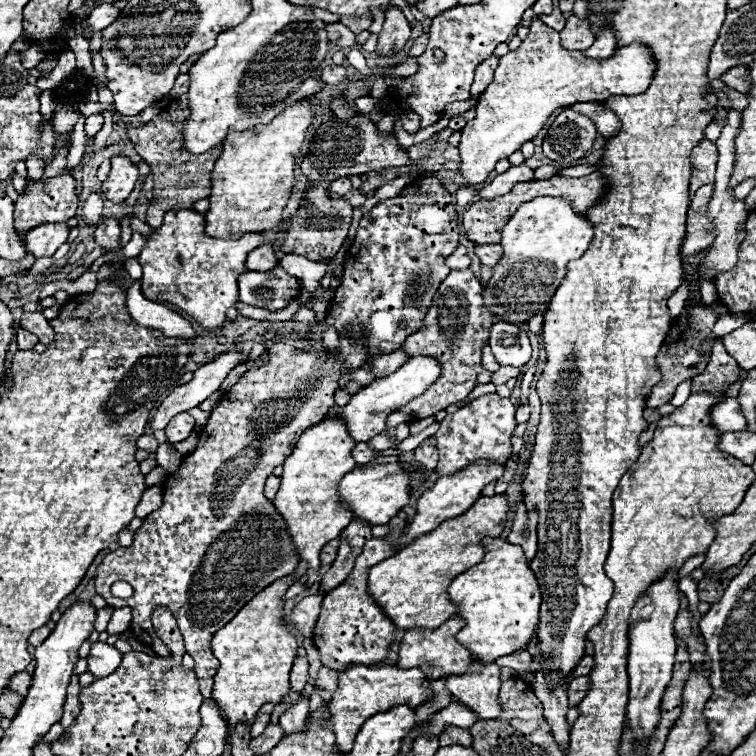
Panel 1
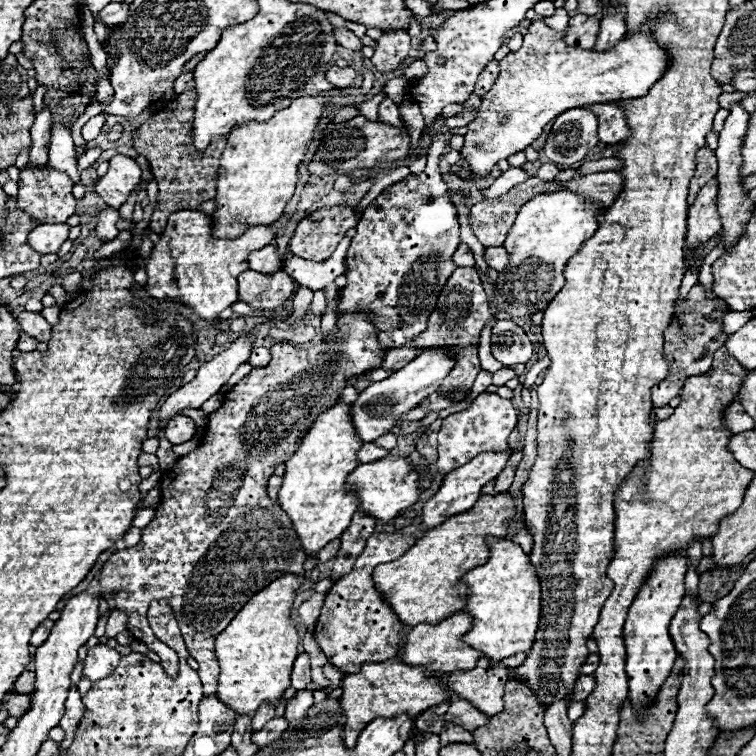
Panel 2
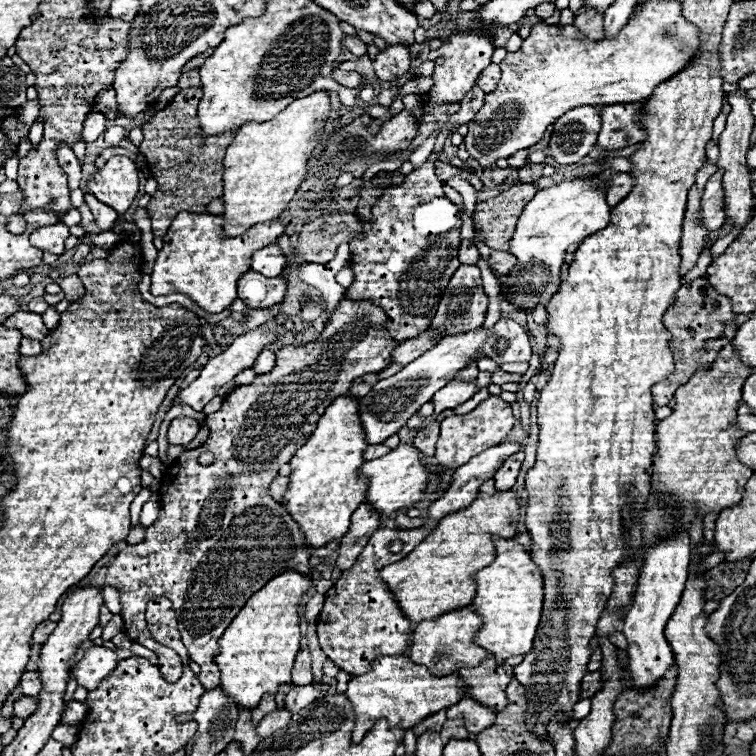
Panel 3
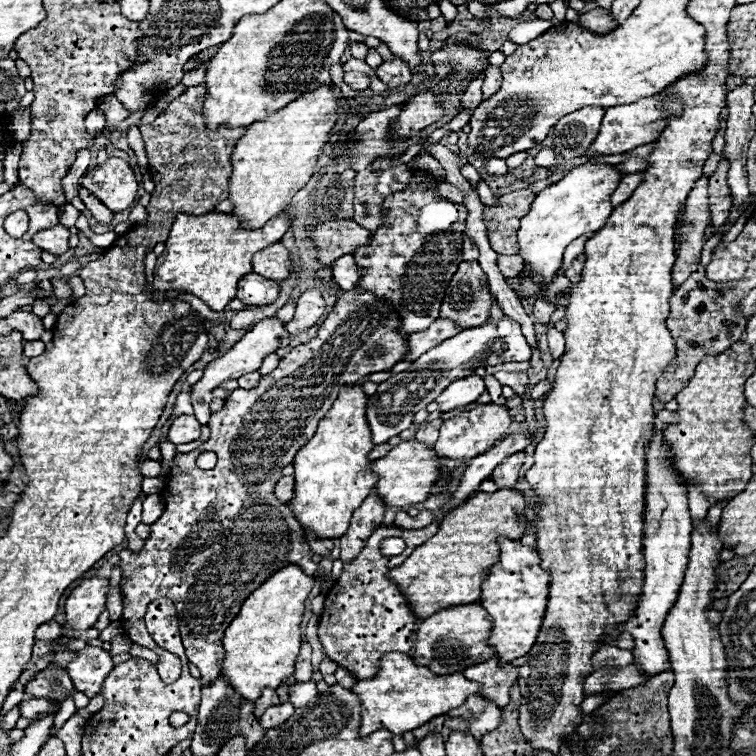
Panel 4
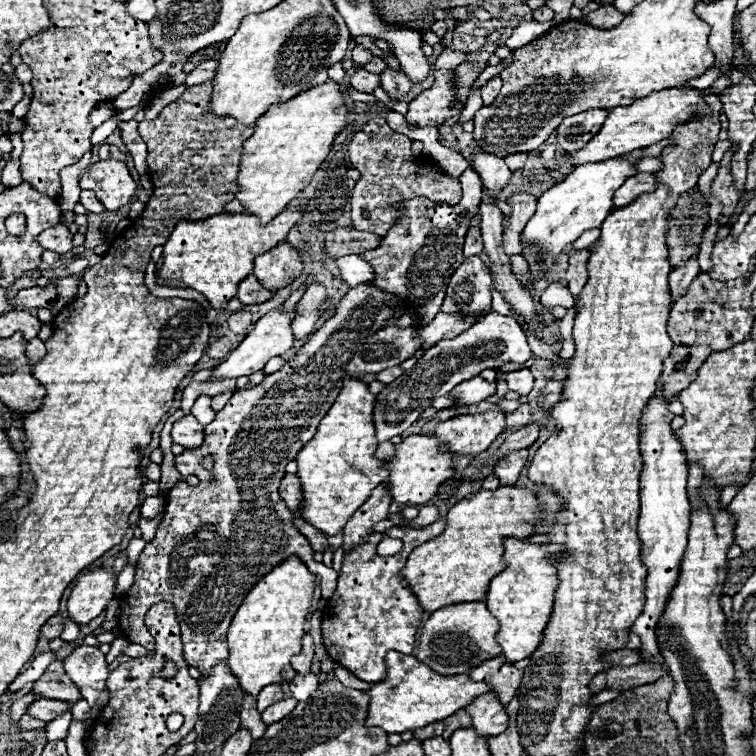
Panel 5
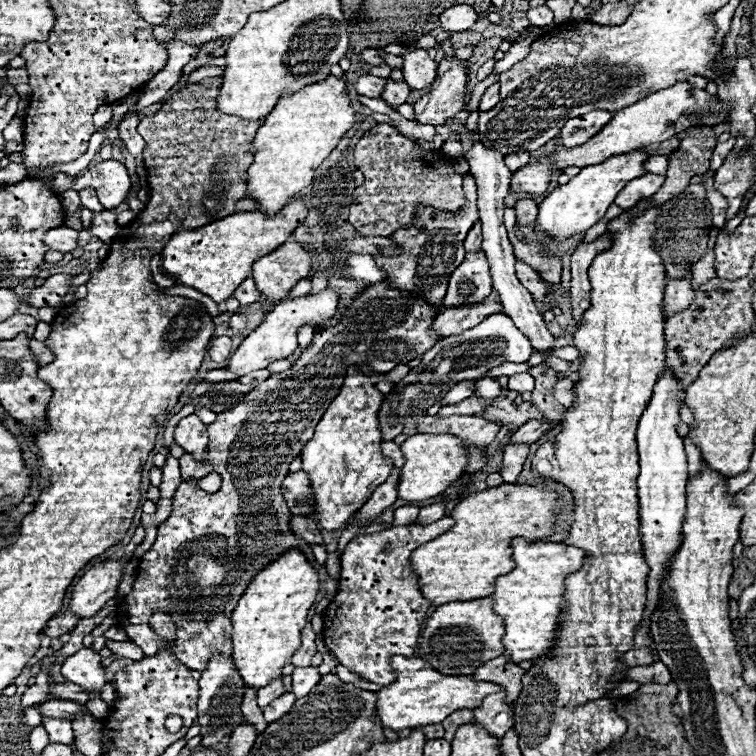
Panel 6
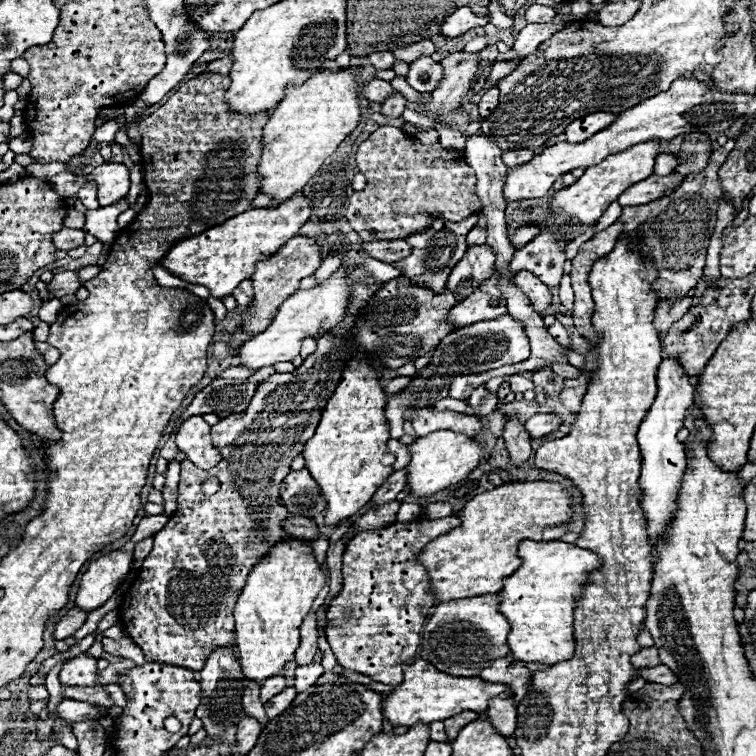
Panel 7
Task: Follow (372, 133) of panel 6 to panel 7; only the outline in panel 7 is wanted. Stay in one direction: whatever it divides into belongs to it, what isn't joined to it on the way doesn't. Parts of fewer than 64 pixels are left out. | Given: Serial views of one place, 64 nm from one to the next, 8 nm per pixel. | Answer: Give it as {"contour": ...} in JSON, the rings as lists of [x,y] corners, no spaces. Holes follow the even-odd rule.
{"contour":[[[380,126],[358,146],[356,162],[368,184],[350,198],[346,220],[362,242],[404,240],[410,234],[424,232],[434,218],[458,222],[482,212],[474,170],[466,164],[462,152],[444,148],[440,142],[424,146],[400,128]]]}

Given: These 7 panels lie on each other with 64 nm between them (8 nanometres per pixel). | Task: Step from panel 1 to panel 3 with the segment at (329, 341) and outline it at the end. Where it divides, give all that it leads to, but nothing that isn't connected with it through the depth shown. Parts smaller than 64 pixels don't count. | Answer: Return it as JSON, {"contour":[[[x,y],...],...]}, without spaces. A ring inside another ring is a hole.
{"contour":[[[342,244],[342,246],[338,248],[336,258],[334,258],[332,262],[322,264],[322,266],[320,266],[320,264],[304,264],[304,266],[298,266],[298,268],[296,268],[298,276],[300,276],[306,284],[314,286],[314,288],[322,294],[322,298],[324,298],[324,302],[326,302],[328,318],[330,318],[330,314],[334,312],[334,308],[338,306],[338,300],[346,294],[346,290],[340,288],[340,284],[334,280],[334,276],[336,276],[336,272],[338,272],[340,268],[346,266],[346,260],[348,260],[348,258],[350,258],[350,250],[348,250],[346,244]]]}

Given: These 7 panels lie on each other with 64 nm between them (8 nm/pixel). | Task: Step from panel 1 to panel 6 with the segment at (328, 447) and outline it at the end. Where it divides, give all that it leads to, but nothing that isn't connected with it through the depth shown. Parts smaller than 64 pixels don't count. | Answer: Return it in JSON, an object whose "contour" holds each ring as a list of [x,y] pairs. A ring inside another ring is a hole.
{"contour":[[[366,373],[345,376],[338,396],[318,422],[314,438],[302,448],[302,470],[312,482],[318,506],[314,518],[328,532],[344,528],[394,468],[394,462],[382,454],[382,440],[378,440],[378,404],[382,404],[382,396]]]}

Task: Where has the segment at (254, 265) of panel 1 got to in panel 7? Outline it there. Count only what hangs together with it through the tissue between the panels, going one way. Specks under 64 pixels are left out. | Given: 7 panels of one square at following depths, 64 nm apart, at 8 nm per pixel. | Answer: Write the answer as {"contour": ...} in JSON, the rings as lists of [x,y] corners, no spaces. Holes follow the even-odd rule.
{"contour":[[[294,236],[276,254],[272,254],[268,260],[258,262],[256,272],[252,276],[254,300],[250,302],[246,314],[242,316],[242,322],[238,324],[236,332],[228,340],[228,344],[234,348],[234,356],[238,356],[240,346],[246,344],[246,340],[250,340],[250,336],[258,336],[258,332],[262,332],[262,328],[270,326],[274,312],[278,312],[278,304],[282,304],[282,300],[286,300],[290,294],[294,294],[300,288],[300,280],[312,276],[318,270],[320,254],[322,254],[322,246],[314,238]]]}

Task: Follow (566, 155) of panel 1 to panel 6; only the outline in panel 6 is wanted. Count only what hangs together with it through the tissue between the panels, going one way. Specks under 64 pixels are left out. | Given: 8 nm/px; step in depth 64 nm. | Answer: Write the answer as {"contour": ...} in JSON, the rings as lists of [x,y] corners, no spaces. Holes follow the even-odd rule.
{"contour":[[[594,110],[594,112],[582,114],[574,120],[568,120],[564,124],[564,128],[560,130],[562,144],[566,148],[574,148],[578,144],[584,144],[586,140],[590,140],[590,136],[594,136],[594,132],[598,132],[606,126],[606,120],[610,120],[610,116],[614,116],[614,114],[606,112],[606,110]]]}

